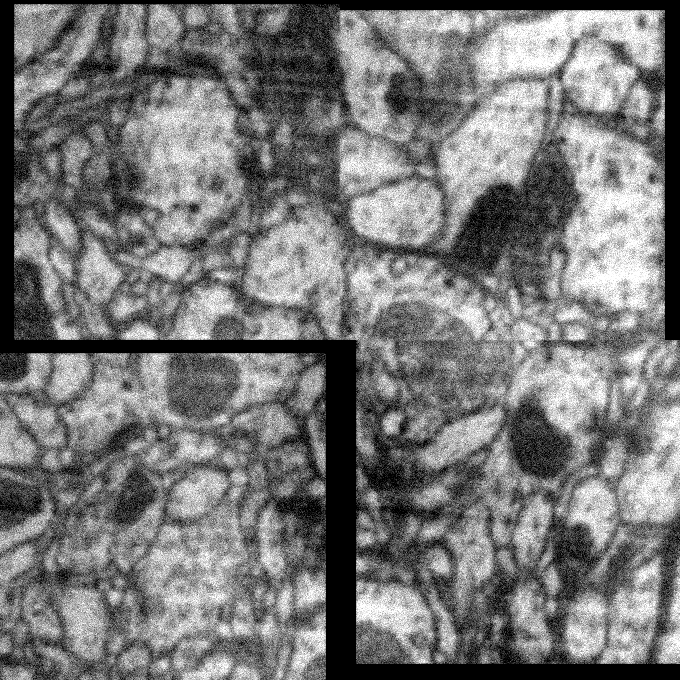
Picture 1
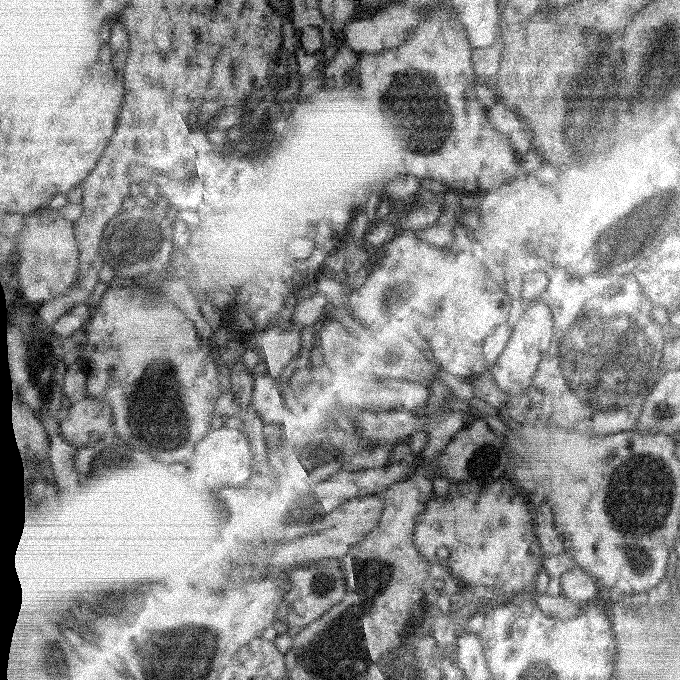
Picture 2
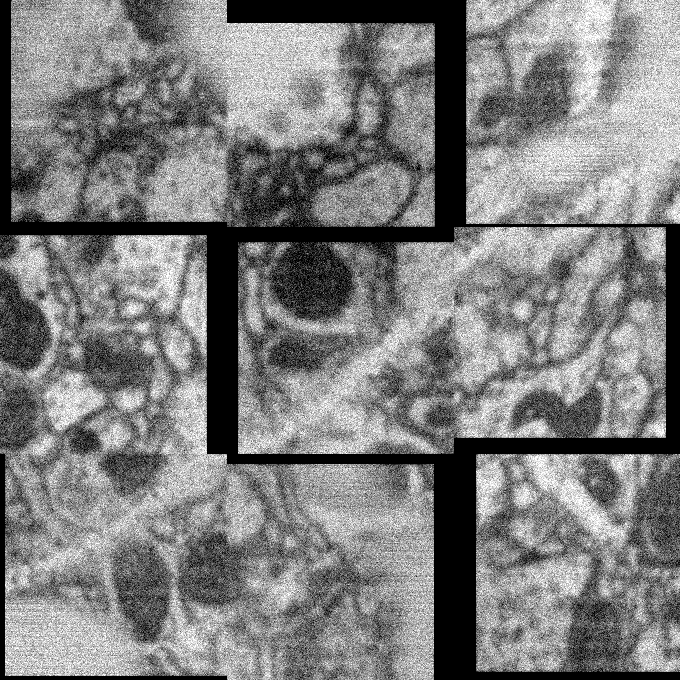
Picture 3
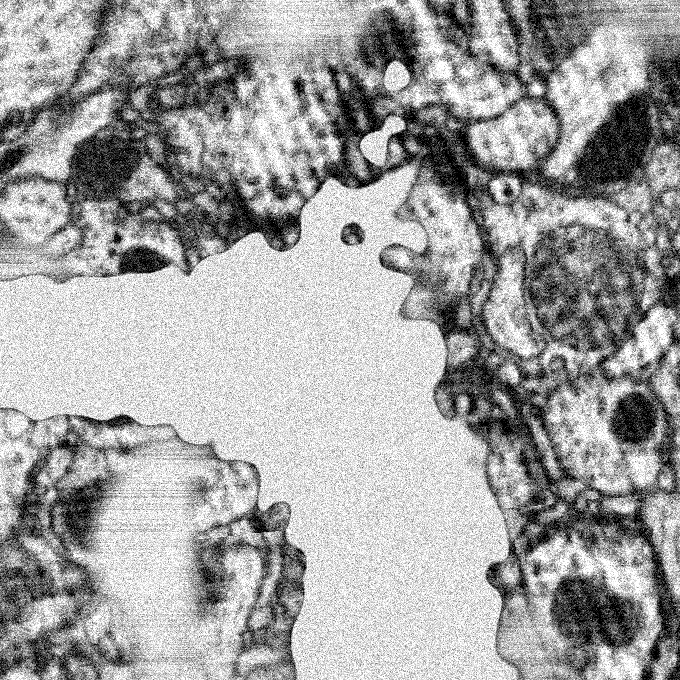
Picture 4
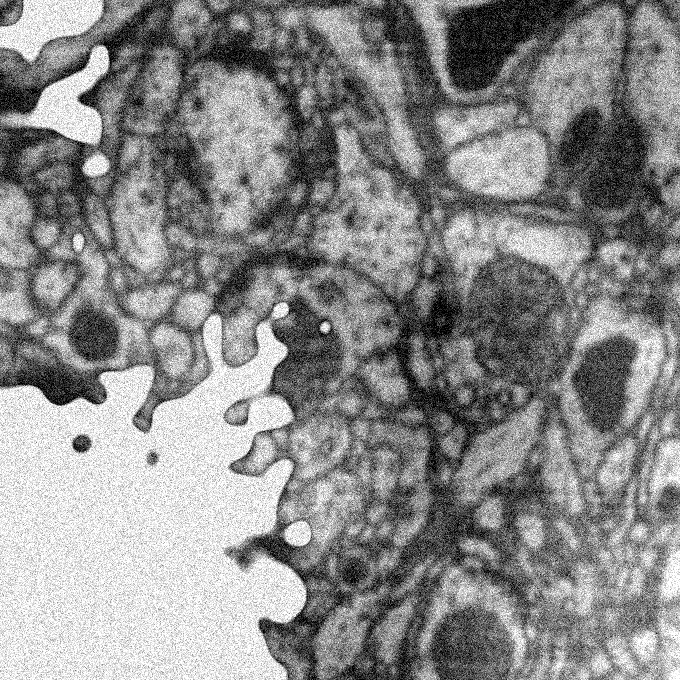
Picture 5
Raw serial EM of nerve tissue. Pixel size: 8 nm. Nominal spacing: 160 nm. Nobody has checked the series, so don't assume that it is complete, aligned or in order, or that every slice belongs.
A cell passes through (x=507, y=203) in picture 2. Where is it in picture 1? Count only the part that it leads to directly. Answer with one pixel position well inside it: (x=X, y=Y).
(x=411, y=214)

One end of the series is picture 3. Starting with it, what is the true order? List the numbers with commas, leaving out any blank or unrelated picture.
3, 2, 4, 1, 5

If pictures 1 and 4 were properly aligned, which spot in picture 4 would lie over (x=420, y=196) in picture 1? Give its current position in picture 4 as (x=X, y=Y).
(x=550, y=115)

